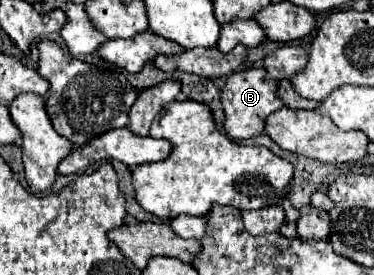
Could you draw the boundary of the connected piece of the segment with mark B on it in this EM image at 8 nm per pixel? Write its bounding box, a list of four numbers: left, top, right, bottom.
[221,68,285,140]

